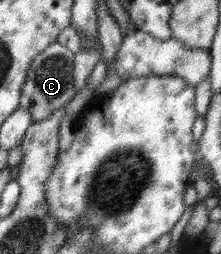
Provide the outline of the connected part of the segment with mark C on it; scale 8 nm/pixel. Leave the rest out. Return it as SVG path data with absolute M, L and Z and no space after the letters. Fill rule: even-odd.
M60 43L48 45L41 53L30 62L30 68L26 72L26 81L22 86L19 99L19 108L32 114L32 121L38 122L52 116L56 110L64 104L68 105L76 95L74 93L74 57L75 54Z

